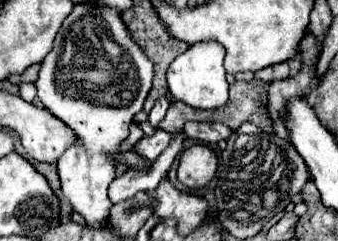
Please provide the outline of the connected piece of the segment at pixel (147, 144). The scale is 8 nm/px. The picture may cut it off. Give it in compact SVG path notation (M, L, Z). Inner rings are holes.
M156 129L156 133L152 137L144 137L138 141L138 153L150 161L154 161L168 145L170 145L170 137L174 137L172 133L164 131L164 129Z

